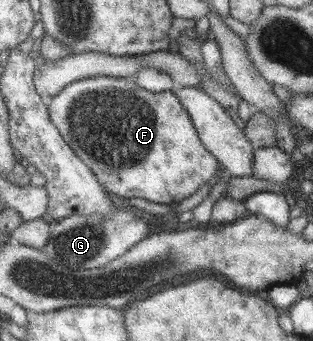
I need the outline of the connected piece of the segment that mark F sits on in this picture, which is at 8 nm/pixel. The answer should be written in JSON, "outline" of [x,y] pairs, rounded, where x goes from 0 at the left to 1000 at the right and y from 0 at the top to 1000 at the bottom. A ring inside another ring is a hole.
{"outline":[[[281,226],[281,232],[256,232],[236,243],[208,252],[182,279],[166,282],[166,299],[150,311],[157,352],[179,372],[188,396],[217,434],[233,443],[233,452],[268,478],[268,484],[307,516],[319,543],[345,563],[364,566],[390,584],[390,578],[447,578],[466,589],[492,592],[495,598],[562,598],[569,601],[585,584],[620,572],[633,560],[633,548],[661,537],[671,519],[687,516],[693,466],[645,428],[633,396],[613,370],[601,331],[575,311],[575,299],[562,290],[562,279],[550,267],[489,273],[447,261],[428,243],[425,226]]]}

